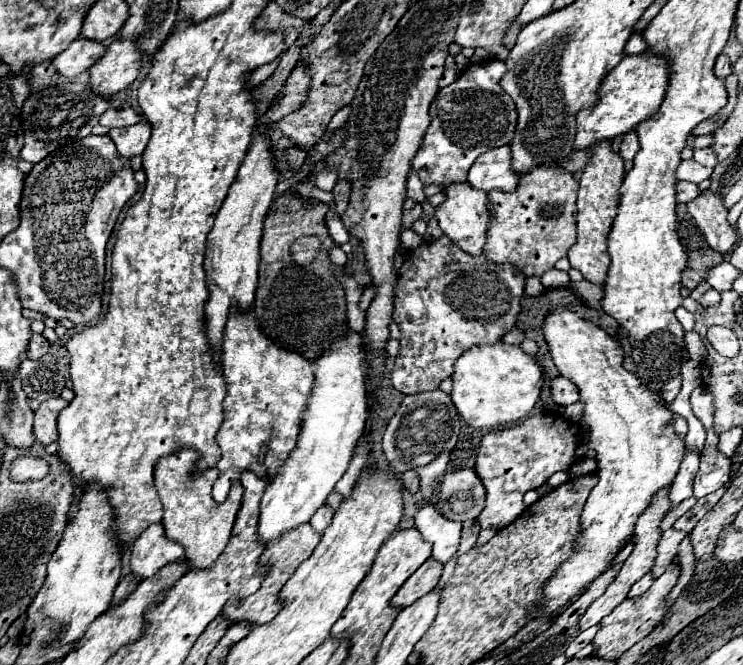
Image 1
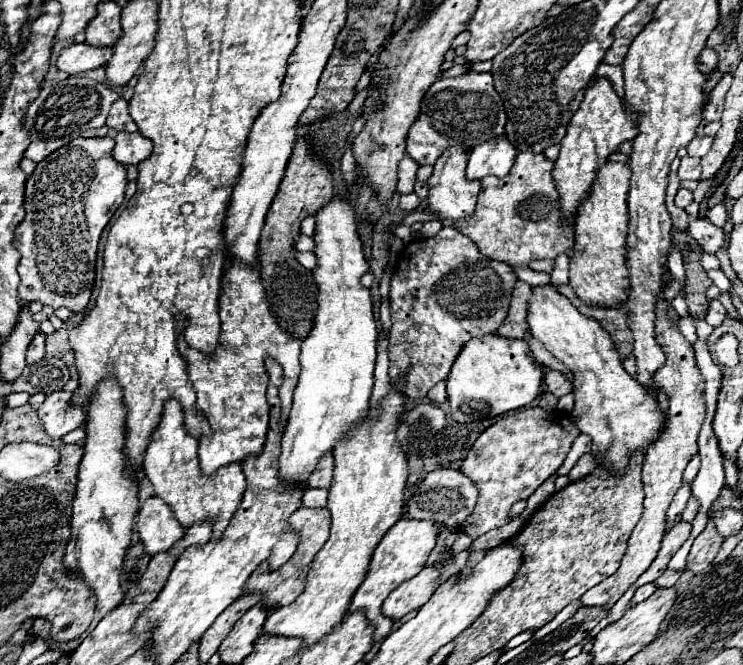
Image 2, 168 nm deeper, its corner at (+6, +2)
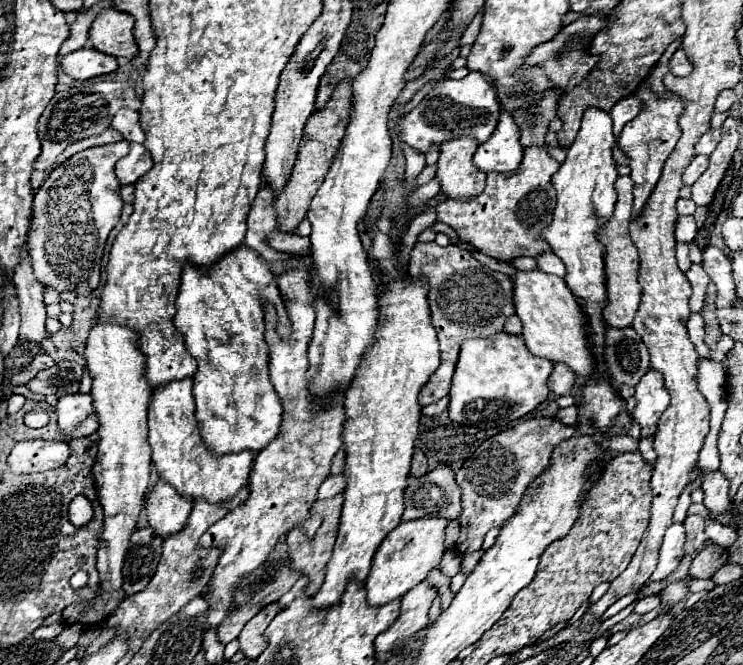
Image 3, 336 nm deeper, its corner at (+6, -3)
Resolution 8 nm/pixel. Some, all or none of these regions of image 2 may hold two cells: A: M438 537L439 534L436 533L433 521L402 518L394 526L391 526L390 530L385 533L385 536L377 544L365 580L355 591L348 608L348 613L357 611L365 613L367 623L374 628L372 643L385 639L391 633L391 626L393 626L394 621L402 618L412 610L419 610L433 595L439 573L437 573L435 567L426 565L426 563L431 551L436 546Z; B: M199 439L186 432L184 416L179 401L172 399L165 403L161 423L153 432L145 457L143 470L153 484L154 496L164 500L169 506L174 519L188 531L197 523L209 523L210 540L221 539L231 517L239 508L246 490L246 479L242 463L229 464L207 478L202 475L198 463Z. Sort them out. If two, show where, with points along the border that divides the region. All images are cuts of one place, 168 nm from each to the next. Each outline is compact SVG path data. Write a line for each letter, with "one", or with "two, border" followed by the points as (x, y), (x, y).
A: two, border (425, 564), (415, 575), (403, 581), (382, 602), (382, 613), (393, 621)
B: one

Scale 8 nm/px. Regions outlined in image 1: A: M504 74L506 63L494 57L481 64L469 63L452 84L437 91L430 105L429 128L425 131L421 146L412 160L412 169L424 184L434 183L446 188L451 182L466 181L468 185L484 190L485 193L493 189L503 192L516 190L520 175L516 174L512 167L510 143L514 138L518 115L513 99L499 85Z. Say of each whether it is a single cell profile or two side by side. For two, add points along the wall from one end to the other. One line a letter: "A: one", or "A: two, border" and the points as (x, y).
A: two, border (509, 145), (499, 145), (484, 151), (471, 164), (465, 178), (466, 180)

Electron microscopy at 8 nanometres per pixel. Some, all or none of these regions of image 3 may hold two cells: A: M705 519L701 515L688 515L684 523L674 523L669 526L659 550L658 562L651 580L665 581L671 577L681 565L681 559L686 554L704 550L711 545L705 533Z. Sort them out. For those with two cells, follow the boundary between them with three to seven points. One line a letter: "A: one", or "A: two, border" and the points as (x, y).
A: two, border (683, 523), (685, 532), (683, 549), (686, 553)

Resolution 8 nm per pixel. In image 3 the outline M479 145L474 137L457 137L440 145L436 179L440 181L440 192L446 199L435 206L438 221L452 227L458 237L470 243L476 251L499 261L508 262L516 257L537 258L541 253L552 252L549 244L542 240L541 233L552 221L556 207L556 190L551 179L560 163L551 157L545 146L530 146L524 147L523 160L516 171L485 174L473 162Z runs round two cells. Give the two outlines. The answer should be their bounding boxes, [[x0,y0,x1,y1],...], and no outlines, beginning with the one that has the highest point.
[[436,137,486,200],[436,146,560,262]]

